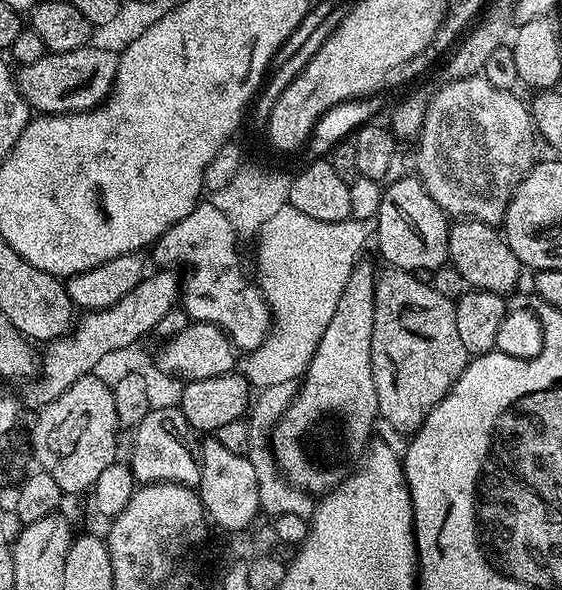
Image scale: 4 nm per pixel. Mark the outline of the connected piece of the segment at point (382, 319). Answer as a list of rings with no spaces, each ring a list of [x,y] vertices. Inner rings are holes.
[[[393,267],[385,270],[387,273],[379,272],[377,274],[374,286],[376,287],[376,295],[374,302],[376,303],[376,315],[372,323],[372,383],[376,385],[376,399],[378,400],[378,415],[384,422],[387,421],[394,429],[399,429],[405,435],[413,434],[424,423],[424,419],[435,407],[441,403],[448,395],[448,391],[458,382],[460,375],[465,371],[468,364],[468,354],[464,347],[463,341],[460,339],[458,328],[456,328],[456,311],[454,310],[455,302],[449,301],[444,295],[440,295],[440,291],[436,291],[433,284],[421,281],[421,276],[415,275],[413,272],[396,269]]]

